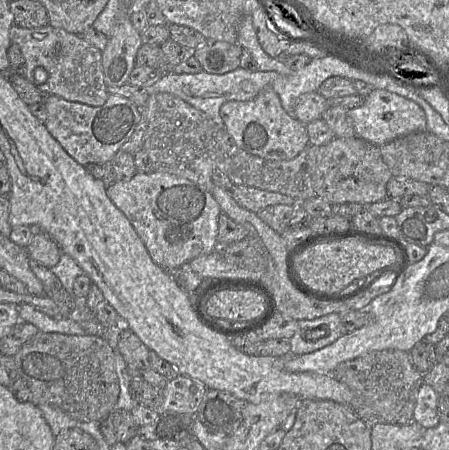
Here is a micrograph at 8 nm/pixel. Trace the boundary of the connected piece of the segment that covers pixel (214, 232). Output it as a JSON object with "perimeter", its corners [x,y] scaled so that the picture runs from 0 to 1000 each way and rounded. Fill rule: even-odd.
{"perimeter":[[[363,382],[303,384],[287,402],[256,402],[243,411],[238,433],[290,491],[343,584],[363,600],[392,604],[410,587],[486,551],[490,458],[468,427],[419,398]]]}

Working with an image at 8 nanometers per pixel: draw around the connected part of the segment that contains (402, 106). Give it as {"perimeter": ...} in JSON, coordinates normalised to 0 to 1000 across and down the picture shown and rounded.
{"perimeter":[[[833,198],[808,218],[800,238],[775,244],[793,302],[837,324],[851,324],[915,296],[951,291],[951,264],[942,242],[922,224],[855,198]]]}

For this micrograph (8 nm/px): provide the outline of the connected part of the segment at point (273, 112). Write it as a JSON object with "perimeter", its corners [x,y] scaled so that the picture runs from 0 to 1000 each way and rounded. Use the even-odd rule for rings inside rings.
{"perimeter":[[[606,191],[586,196],[559,222],[499,229],[490,240],[490,256],[501,289],[528,324],[579,351],[608,358],[648,356],[688,322],[684,276],[639,253]]]}

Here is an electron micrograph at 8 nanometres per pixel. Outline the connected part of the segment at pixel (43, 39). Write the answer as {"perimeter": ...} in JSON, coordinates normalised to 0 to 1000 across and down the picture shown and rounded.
{"perimeter":[[[105,56],[89,62],[22,62],[24,93],[42,102],[56,131],[58,176],[85,200],[156,227],[227,236],[241,220],[227,156],[227,116],[178,78]]]}

